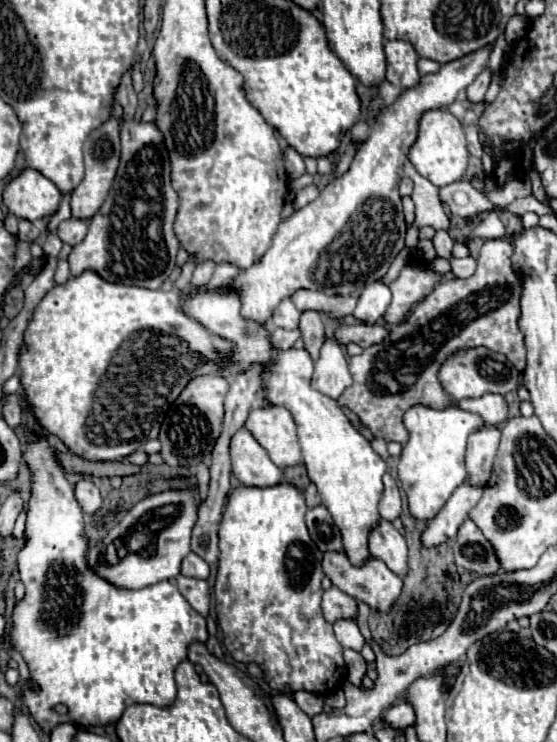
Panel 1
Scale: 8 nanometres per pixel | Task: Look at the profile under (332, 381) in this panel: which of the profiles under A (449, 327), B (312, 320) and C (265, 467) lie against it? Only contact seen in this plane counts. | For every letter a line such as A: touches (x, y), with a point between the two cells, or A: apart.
A: touches (351, 378)
B: touches (319, 349)
C: apart

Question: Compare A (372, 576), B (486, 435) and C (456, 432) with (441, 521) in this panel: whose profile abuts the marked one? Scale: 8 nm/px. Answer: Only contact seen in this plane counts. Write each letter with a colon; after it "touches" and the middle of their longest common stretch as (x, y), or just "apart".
A: apart
B: touches (474, 483)
C: touches (446, 501)

